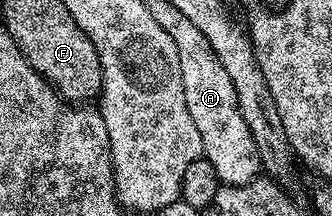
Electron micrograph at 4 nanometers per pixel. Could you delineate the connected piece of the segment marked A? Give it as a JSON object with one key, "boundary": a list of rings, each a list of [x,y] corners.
{"boundary":[[[209,57],[209,62],[188,62],[181,61],[182,68],[182,84],[186,92],[186,109],[190,111],[190,120],[194,120],[194,128],[198,128],[198,136],[202,136],[202,148],[204,149],[203,157],[210,160],[210,164],[214,164],[214,172],[218,176],[220,183],[226,186],[241,186],[242,184],[250,184],[261,173],[260,153],[254,144],[254,136],[250,136],[250,128],[246,128],[246,120],[242,120],[242,112],[238,112],[238,96],[234,96],[234,84],[230,84],[230,76],[226,72],[226,68],[222,68],[222,64],[215,58]]]}

